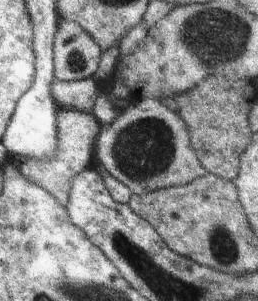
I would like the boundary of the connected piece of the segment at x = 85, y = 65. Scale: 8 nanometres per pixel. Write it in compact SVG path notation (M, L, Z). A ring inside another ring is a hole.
M60 18L53 41L55 77L63 82L94 77L103 50L78 24Z

